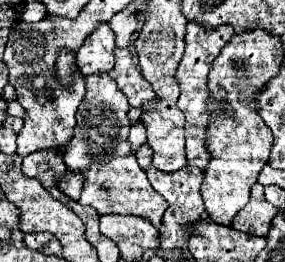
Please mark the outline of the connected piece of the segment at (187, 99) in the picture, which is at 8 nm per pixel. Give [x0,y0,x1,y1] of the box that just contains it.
[177,20,233,168]

